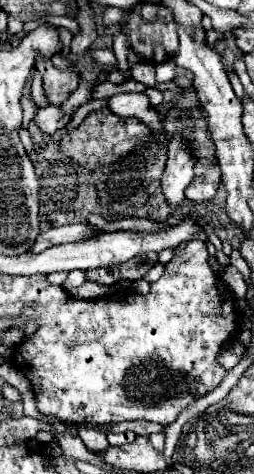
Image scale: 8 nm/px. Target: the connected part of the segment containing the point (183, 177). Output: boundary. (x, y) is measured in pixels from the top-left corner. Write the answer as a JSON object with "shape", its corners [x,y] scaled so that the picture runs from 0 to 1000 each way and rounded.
{"shape":[[[681,291],[657,312],[657,346],[634,367],[634,401],[665,435],[697,435],[728,422],[728,397],[760,380],[768,333],[752,316],[713,300],[713,291]]]}

